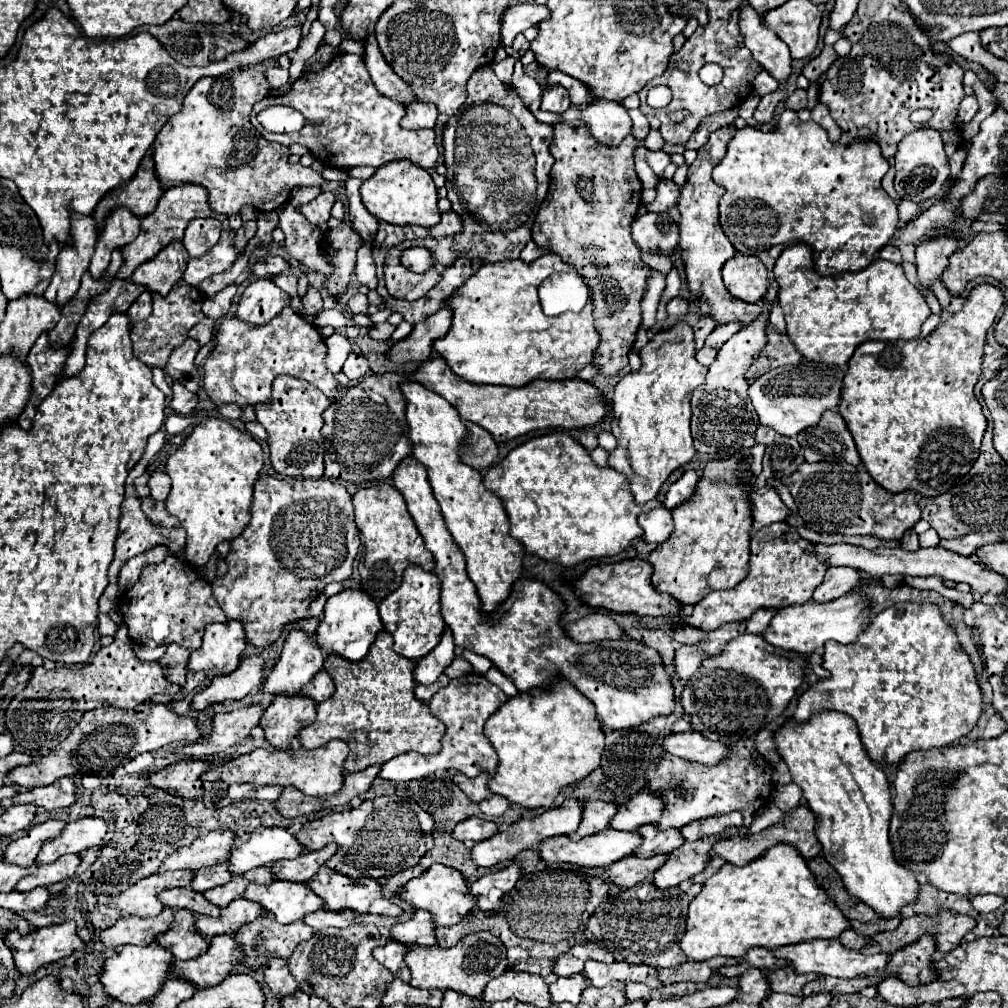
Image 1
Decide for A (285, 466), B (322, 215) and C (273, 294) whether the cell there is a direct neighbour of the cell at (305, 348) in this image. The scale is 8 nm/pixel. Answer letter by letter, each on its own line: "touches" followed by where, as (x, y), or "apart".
A: touches (295, 378)
B: apart
C: touches (260, 324)

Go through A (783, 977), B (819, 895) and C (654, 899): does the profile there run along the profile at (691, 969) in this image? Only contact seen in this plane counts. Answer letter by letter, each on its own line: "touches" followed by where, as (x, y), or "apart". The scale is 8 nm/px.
A: apart
B: touches (709, 958)
C: touches (674, 966)

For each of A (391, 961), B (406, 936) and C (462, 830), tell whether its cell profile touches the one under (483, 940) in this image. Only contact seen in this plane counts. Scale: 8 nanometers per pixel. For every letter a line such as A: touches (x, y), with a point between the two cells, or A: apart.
A: touches (406, 964)
B: touches (425, 945)
C: apart

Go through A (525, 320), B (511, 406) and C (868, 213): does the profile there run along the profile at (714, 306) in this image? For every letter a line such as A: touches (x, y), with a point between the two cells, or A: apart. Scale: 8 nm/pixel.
A: apart
B: apart
C: touches (723, 194)

